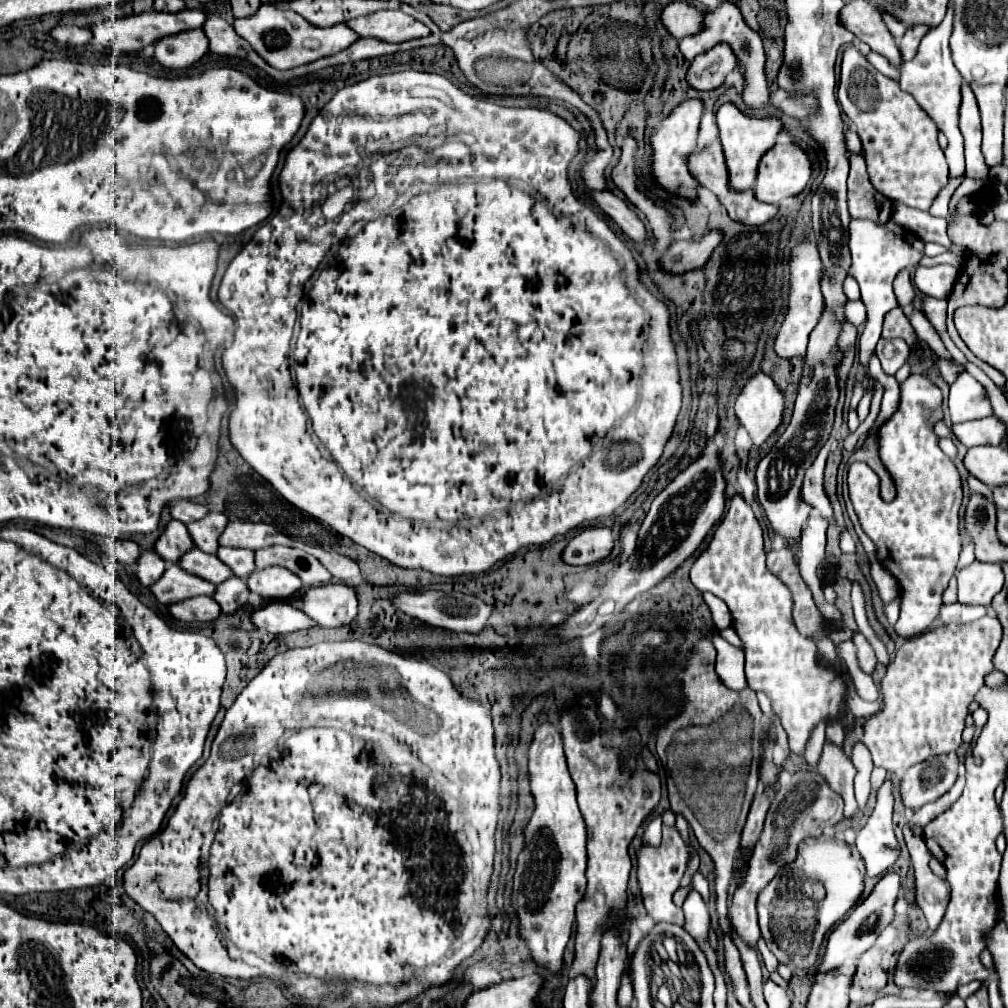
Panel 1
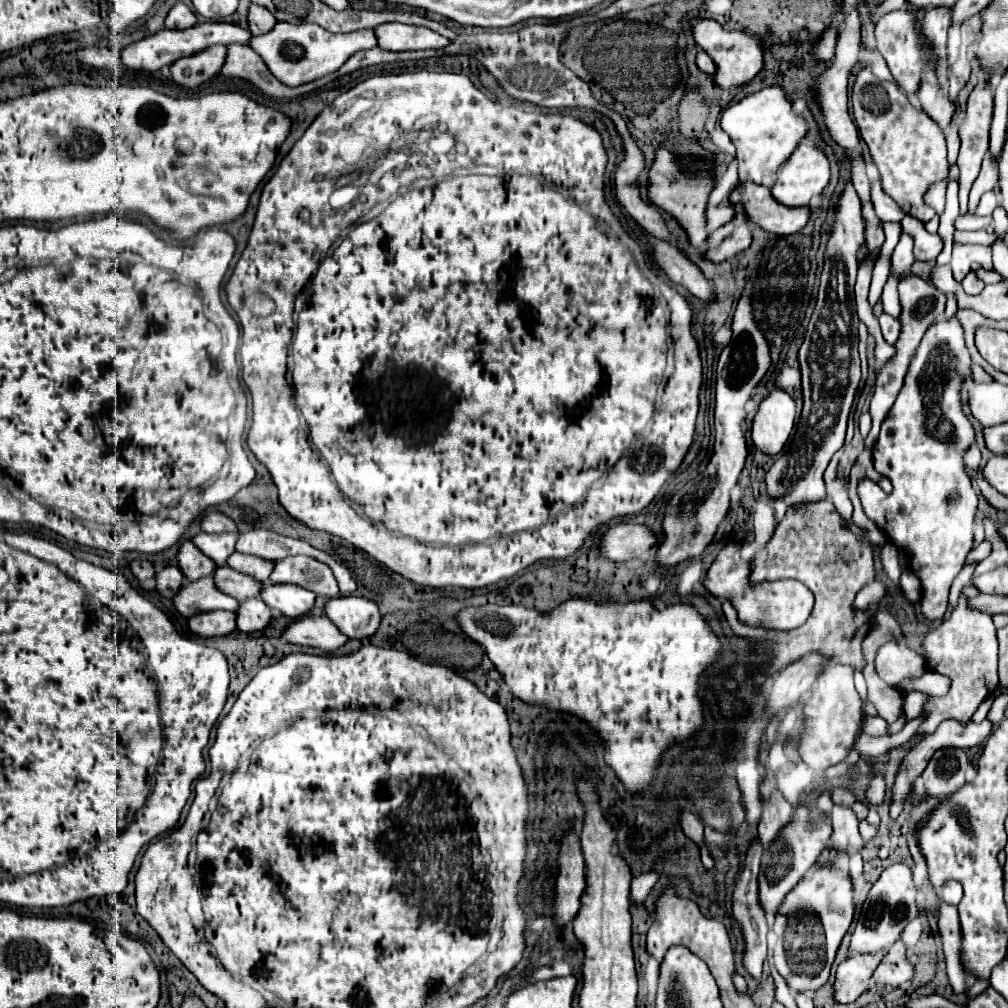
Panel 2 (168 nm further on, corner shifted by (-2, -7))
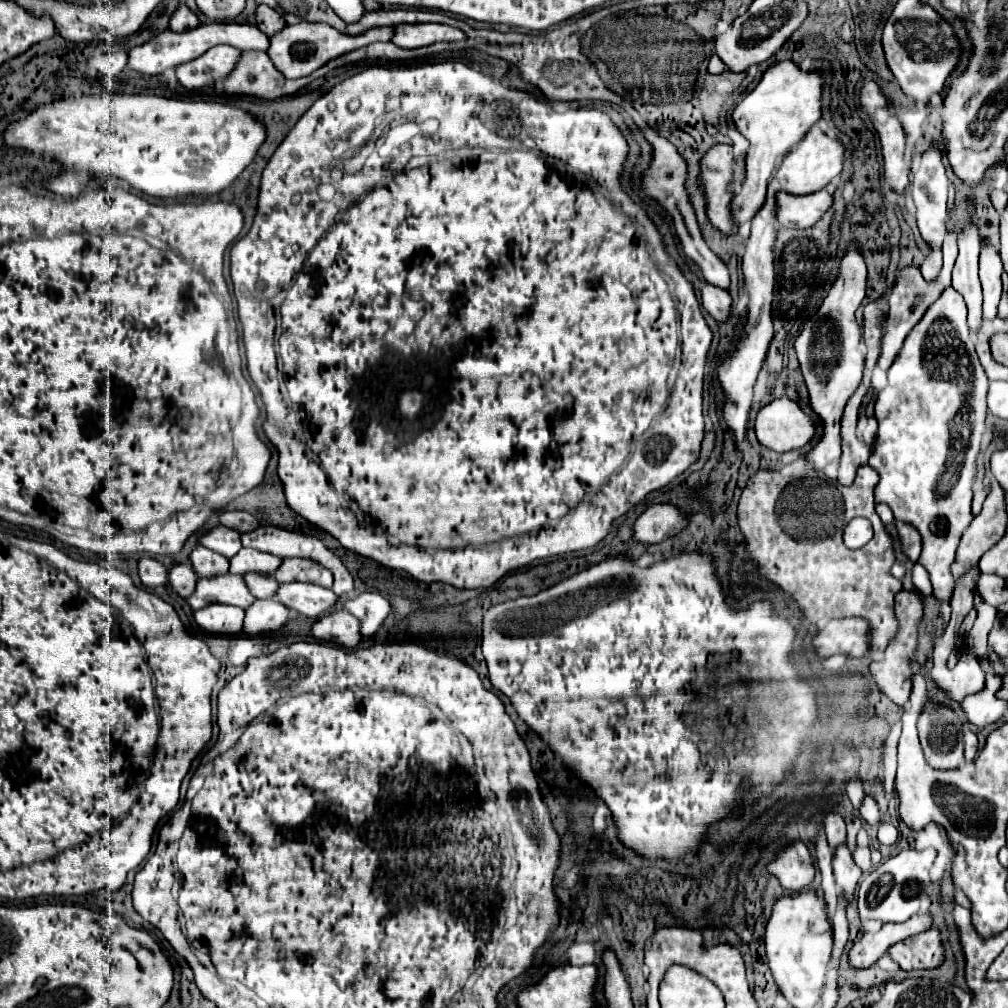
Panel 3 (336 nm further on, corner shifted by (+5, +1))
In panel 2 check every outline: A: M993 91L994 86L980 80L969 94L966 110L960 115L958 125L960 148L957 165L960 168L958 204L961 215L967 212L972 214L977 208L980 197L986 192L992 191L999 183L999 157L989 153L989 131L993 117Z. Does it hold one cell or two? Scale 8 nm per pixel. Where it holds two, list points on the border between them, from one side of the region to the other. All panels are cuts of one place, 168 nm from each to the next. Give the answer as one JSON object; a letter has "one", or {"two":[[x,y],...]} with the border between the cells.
{"A":{"two":[[988,152],[982,158],[979,171],[972,182],[966,207],[968,211]]}}

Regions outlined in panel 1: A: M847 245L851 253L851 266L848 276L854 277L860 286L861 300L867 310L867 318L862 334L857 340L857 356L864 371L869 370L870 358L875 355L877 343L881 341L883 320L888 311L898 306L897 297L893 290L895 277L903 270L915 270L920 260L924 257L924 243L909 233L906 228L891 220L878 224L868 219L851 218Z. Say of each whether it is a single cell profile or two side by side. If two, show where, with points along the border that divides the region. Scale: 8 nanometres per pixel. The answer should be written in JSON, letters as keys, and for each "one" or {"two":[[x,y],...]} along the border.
{"A":"one"}

